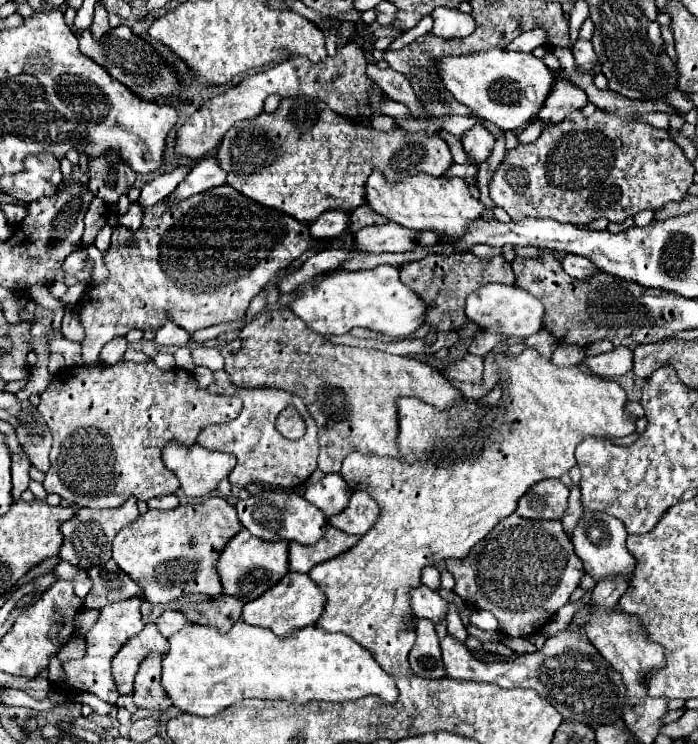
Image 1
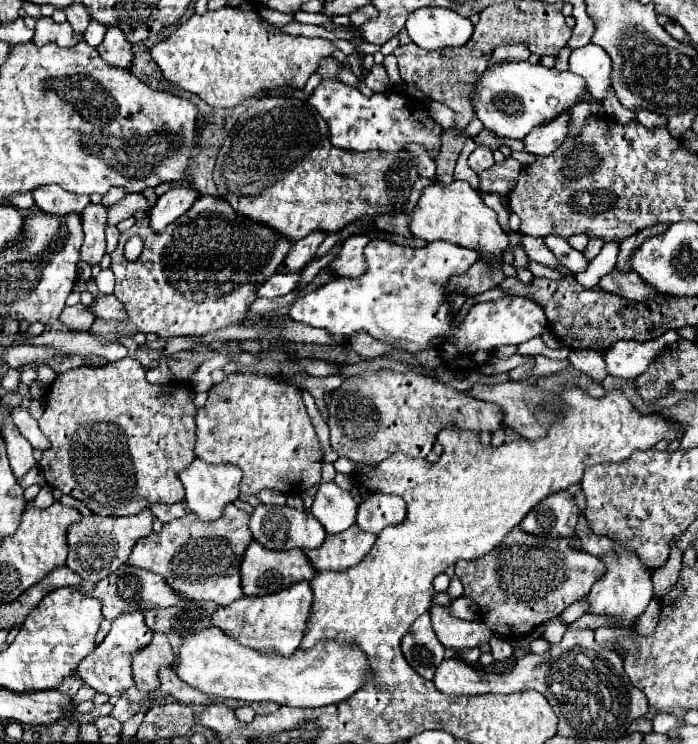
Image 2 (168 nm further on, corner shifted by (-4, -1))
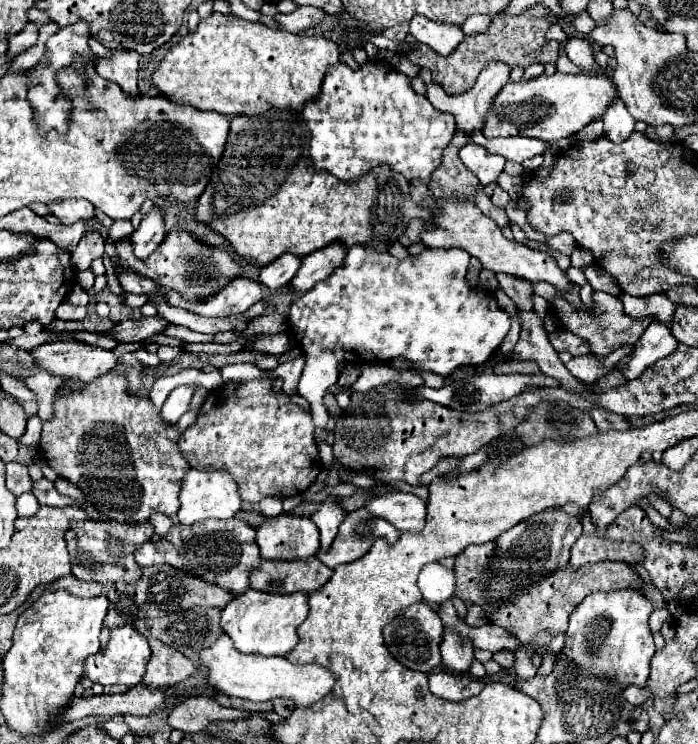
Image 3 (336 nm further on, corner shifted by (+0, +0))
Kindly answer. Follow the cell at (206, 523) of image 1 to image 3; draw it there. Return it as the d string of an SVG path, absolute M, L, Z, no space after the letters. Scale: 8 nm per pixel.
M236 517L224 521L200 521L196 525L178 523L172 525L170 533L160 541L148 541L138 545L134 551L134 559L138 565L166 563L206 583L218 585L234 595L242 595L244 591L248 591L248 573L258 567L260 561L254 535L256 531Z

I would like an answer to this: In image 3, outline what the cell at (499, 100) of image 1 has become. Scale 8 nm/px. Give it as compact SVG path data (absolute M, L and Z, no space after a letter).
M540 75L534 79L508 81L492 101L488 115L484 119L482 133L486 137L536 137L546 143L552 143L562 137L578 133L584 125L600 119L608 101L616 97L616 89L610 77L592 77L592 75Z

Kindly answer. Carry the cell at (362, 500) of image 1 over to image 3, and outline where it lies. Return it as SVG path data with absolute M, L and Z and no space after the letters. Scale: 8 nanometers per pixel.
M392 491L376 495L366 501L364 509L370 511L374 517L386 519L398 531L420 531L424 527L426 503L410 493Z

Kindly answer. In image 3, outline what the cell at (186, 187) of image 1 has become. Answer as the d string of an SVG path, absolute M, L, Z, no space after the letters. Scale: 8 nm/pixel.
M154 205L150 209L150 213L146 213L142 217L140 227L132 235L136 257L140 257L140 259L148 257L148 253L152 253L160 245L160 241L164 241L164 237L166 237L164 209L160 209L158 205Z

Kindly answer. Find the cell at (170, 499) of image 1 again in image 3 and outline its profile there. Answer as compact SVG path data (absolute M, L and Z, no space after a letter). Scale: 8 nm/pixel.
M154 513L154 515L150 517L150 523L154 525L156 535L164 537L164 535L168 533L168 529L172 527L172 517L168 517L168 515L164 515L164 513Z

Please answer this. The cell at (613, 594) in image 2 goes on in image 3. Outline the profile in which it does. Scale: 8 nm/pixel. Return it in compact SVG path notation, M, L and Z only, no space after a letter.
M618 589L618 591L596 591L590 593L570 615L570 625L568 625L568 637L564 643L564 653L568 659L572 659L578 667L584 669L588 675L604 675L608 679L620 681L622 687L634 683L634 685L644 685L650 673L650 659L656 651L652 633L648 627L648 617L654 611L654 605L650 599L638 591L638 589Z

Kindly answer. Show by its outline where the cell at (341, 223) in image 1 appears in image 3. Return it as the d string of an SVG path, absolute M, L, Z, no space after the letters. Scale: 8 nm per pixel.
M284 253L276 261L272 261L272 265L266 265L260 271L260 283L266 285L270 291L274 291L274 289L292 281L296 271L300 269L300 263L302 263L302 257Z

